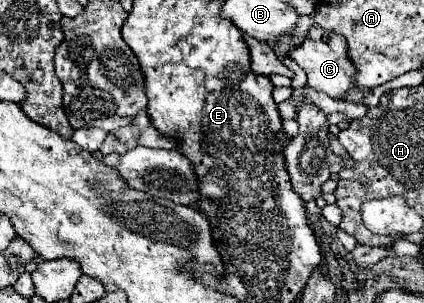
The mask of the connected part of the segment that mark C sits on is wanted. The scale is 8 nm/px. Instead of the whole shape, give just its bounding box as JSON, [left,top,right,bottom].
[291,34,357,100]

